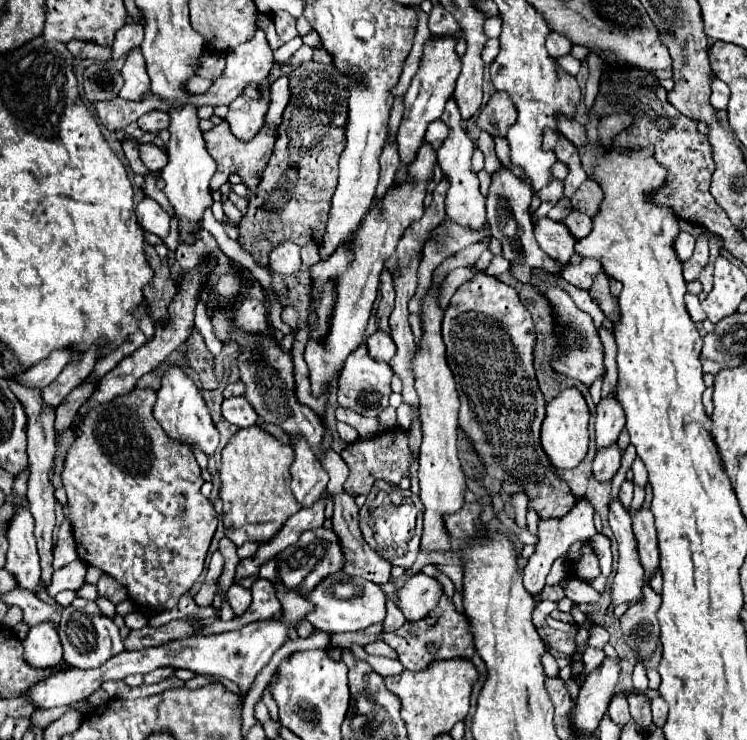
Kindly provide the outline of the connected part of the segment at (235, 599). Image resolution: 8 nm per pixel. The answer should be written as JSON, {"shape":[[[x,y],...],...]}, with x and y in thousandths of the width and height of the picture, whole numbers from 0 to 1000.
{"shape":[[[312,789],[304,800],[304,814],[315,824],[315,832],[325,830],[333,822],[333,795],[325,795],[320,789]]]}

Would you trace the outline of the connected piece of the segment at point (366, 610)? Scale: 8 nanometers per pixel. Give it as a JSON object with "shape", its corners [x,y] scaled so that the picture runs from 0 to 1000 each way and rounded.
{"shape":[[[446,776],[414,803],[414,814],[422,816],[419,830],[414,830],[414,841],[432,854],[470,854],[489,851],[491,846],[510,843],[518,832],[518,805],[507,789],[499,789],[486,781],[467,781],[467,776]]]}

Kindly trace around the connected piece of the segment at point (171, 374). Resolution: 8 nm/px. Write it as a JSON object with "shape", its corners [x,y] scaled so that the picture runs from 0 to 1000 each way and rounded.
{"shape":[[[226,497],[216,511],[216,524],[210,527],[210,543],[205,551],[207,568],[218,576],[218,581],[226,586],[229,595],[248,597],[250,603],[264,603],[277,616],[288,614],[293,603],[293,581],[288,578],[280,551],[266,530],[266,524],[258,519],[258,514],[240,497]]]}

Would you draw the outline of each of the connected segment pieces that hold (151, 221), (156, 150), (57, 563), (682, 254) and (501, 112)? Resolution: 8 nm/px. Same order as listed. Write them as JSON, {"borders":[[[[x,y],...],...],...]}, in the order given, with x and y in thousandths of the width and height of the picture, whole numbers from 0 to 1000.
{"borders":[[[[191,268],[183,276],[181,289],[183,289],[189,305],[197,314],[202,314],[202,316],[207,316],[213,322],[224,322],[224,316],[226,316],[226,289],[207,270]]],[[[186,195],[186,211],[199,230],[218,230],[224,219],[224,205],[207,195]]],[[[92,705],[82,708],[82,716],[76,722],[76,732],[74,732],[71,749],[74,749],[74,757],[71,757],[74,768],[90,765],[92,759],[106,757],[106,751],[103,751],[103,735],[100,735],[100,727],[98,727],[98,714],[95,714]]],[[[909,314],[909,319],[904,322],[904,343],[912,354],[920,354],[928,346],[928,335],[930,335],[930,322],[920,314]]],[[[663,124],[657,135],[644,146],[636,159],[641,176],[655,178],[657,184],[676,184],[681,170],[692,162],[692,149],[687,135],[676,124]]]]}

